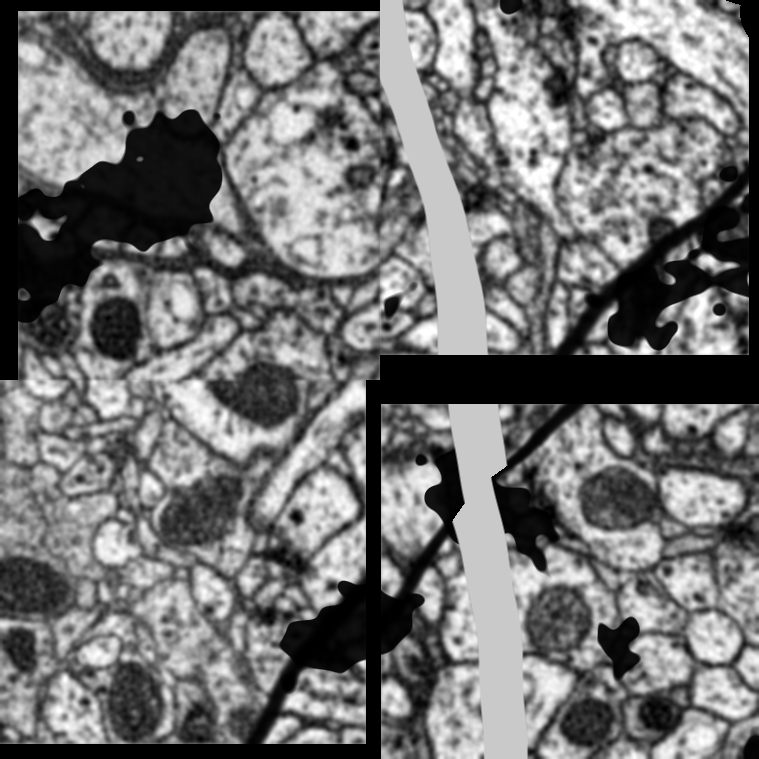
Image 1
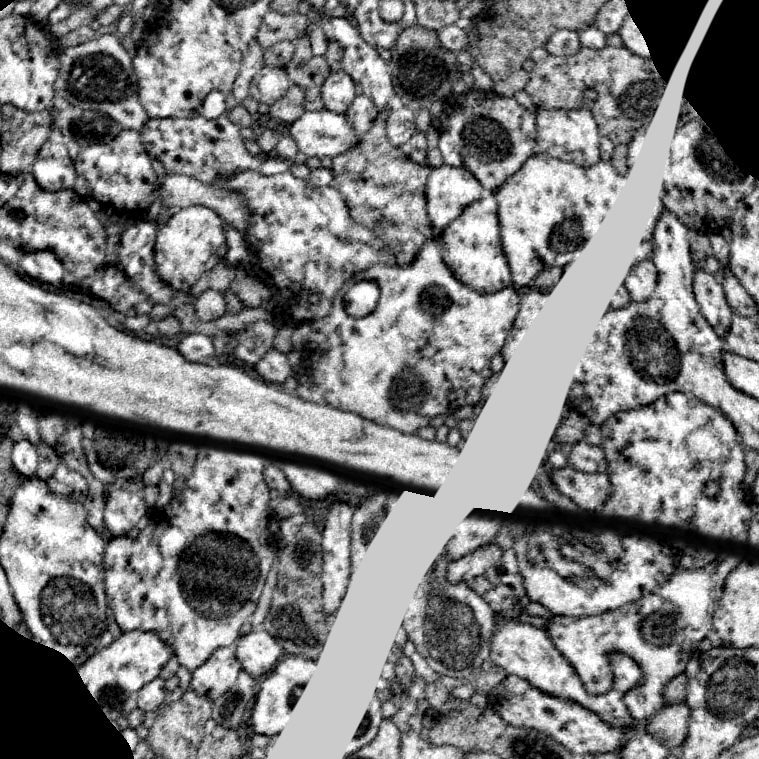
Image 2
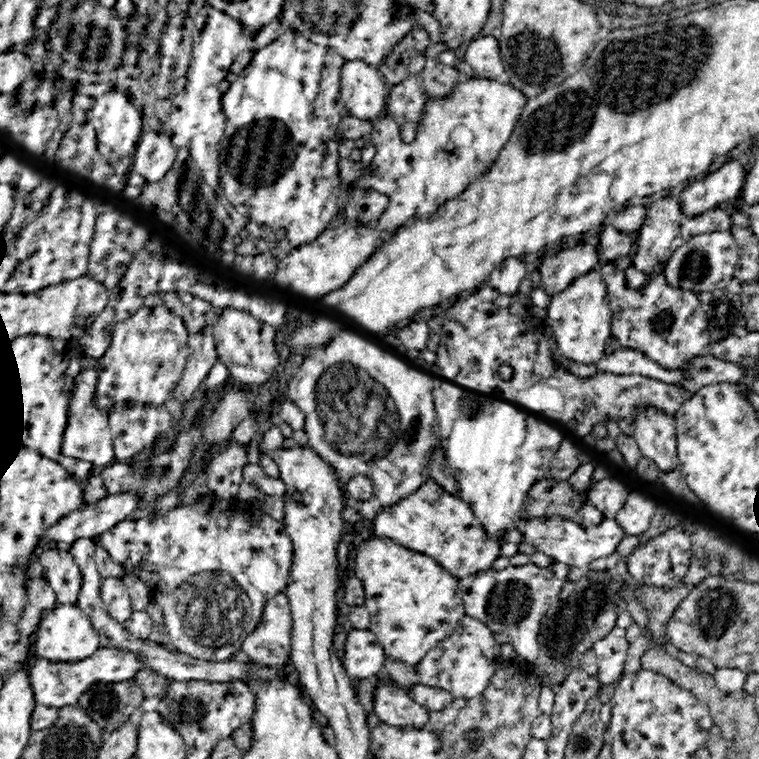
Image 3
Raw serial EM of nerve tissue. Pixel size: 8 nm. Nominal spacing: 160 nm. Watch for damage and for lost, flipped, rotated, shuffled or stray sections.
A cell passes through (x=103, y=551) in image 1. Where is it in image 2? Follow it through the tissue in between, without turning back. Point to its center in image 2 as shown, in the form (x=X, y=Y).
(x=337, y=91)

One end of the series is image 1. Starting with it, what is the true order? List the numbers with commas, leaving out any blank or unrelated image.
1, 3, 2

